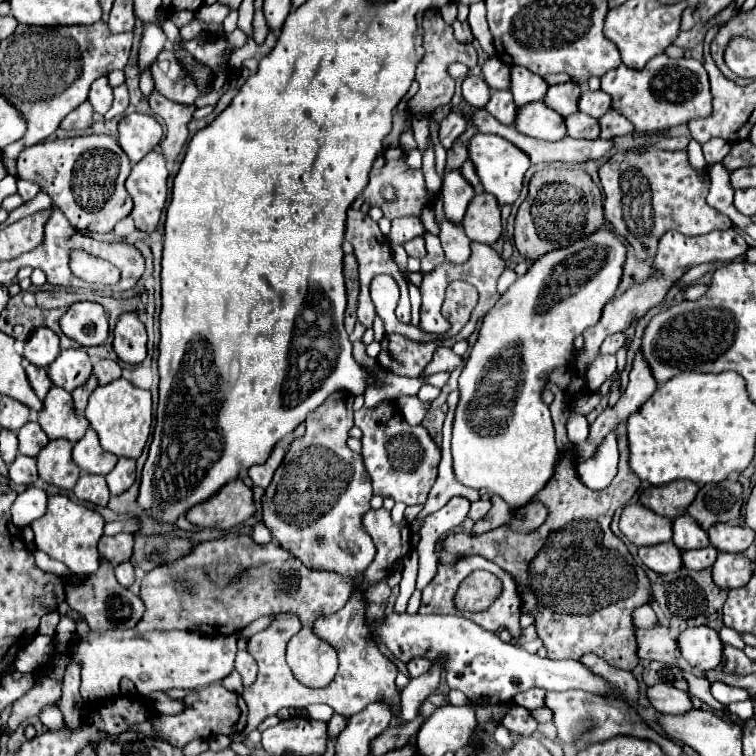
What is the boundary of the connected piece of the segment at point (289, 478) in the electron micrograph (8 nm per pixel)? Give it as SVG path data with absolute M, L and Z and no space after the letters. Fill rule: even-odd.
M349 392L331 394L331 396L323 402L321 408L317 408L315 412L311 412L311 414L307 416L305 424L307 424L305 434L303 434L301 438L293 440L289 452L285 454L283 464L277 468L277 472L275 472L275 476L273 476L271 486L265 490L265 496L263 496L263 522L265 522L265 526L271 528L273 538L277 538L279 544L281 544L287 552L291 552L293 556L297 556L307 568L311 568L311 570L331 570L331 572L337 572L337 574L341 574L341 576L345 576L345 578L361 578L361 574L363 574L363 572L367 570L367 566L373 562L377 550L375 550L375 544L373 544L371 536L365 532L363 522L361 522L361 520L363 520L363 514L369 510L369 500L371 500L371 496L373 496L373 492L371 492L371 482L369 482L369 476L365 474L365 466L363 466L363 462L361 462L361 456L355 454L355 452L351 452L351 450L347 448L347 444L345 444L345 442L347 442L347 432L349 432L349 428L353 426L353 396L351 396Z

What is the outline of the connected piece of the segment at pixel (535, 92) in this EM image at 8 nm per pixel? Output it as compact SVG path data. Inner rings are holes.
M523 66L511 68L511 92L513 92L517 106L525 106L529 102L543 100L547 94L547 88L549 84L541 76L533 74L531 70Z

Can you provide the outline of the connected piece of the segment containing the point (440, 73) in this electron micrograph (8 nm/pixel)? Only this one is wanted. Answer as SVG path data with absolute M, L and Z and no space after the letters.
M427 10L427 18L423 18L423 48L425 48L425 56L417 64L417 76L415 76L415 80L419 82L419 92L407 102L407 110L411 112L411 116L415 116L419 112L433 114L439 106L445 106L451 102L453 92L455 92L455 80L449 78L449 74L447 74L447 66L451 62L463 62L469 68L477 66L475 48L471 44L455 42L453 30L449 24L445 24L439 10Z

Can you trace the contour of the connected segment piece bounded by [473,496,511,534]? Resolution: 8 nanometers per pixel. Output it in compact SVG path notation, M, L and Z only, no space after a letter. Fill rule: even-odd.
M493 496L491 502L493 502L493 508L489 510L489 514L483 520L475 522L475 526L473 526L475 534L485 534L497 526L505 526L511 520L511 508L507 502L503 502L497 496Z

